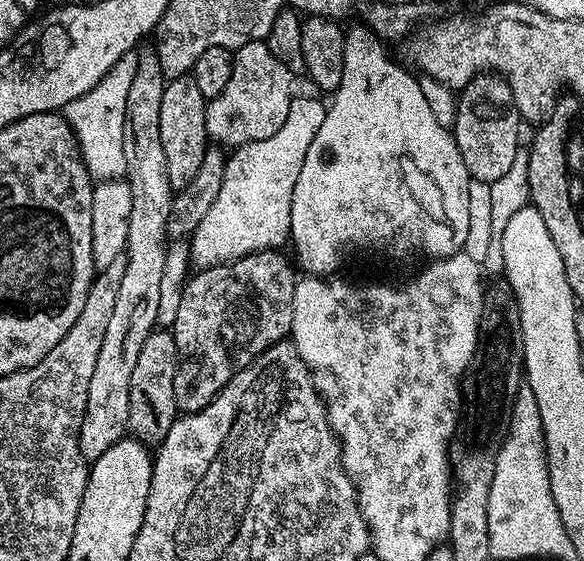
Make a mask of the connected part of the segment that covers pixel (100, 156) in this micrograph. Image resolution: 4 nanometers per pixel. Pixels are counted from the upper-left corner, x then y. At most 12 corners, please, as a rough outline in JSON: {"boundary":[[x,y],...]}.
{"boundary":[[123,55],[62,114],[93,180],[126,169],[136,56]]}

